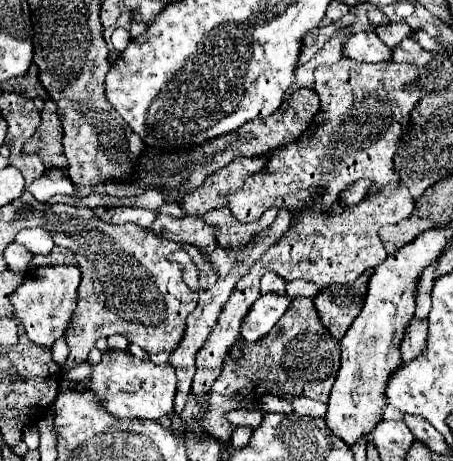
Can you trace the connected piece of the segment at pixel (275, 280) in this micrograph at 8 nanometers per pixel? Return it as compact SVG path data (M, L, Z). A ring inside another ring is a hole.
M264 274L262 282L260 282L260 290L262 290L262 294L272 292L272 294L284 296L284 292L286 292L284 288L286 288L286 282L284 282L280 276L276 276L276 274Z

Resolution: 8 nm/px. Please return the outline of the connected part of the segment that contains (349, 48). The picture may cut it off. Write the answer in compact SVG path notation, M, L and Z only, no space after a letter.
M358 32L350 34L344 40L342 56L356 62L384 62L390 60L392 50L378 38L374 32Z

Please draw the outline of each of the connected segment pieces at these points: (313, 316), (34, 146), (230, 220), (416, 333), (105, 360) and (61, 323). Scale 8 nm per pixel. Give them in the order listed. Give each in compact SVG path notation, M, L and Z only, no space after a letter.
M294 298L288 306L288 314L282 316L282 324L276 324L270 334L256 344L244 342L242 350L244 358L240 362L234 362L230 356L226 358L220 378L206 396L208 408L202 412L202 426L214 438L230 442L232 430L236 430L236 426L230 426L224 416L228 410L240 410L244 400L256 402L258 398L272 394L286 400L306 396L324 404L328 402L328 394L340 368L340 344L320 322L312 298Z
M44 100L44 108L40 112L42 124L34 132L34 136L24 144L24 154L38 154L46 168L62 168L66 170L66 156L62 150L62 124L56 114L56 104L52 100Z
M216 208L216 210L210 210L206 216L204 216L204 222L206 224L212 224L212 228L216 230L216 238L220 242L220 246L224 248L230 248L230 246L244 246L248 242L248 238L252 238L254 234L262 232L266 226L260 220L252 222L252 224L240 224L230 212L228 208Z
M412 320L408 326L408 332L402 340L402 360L412 362L424 352L426 346L426 320Z
M110 350L102 354L102 360L98 364L92 366L86 390L98 394L98 402L116 418L158 420L172 412L176 376L169 363L156 365L136 358L127 350Z
M42 266L42 268L32 268L26 274L24 282L16 288L10 300L12 306L16 308L16 316L20 318L28 338L34 344L50 348L54 340L58 340L66 332L66 326L76 310L76 294L80 278L82 274L78 266Z

